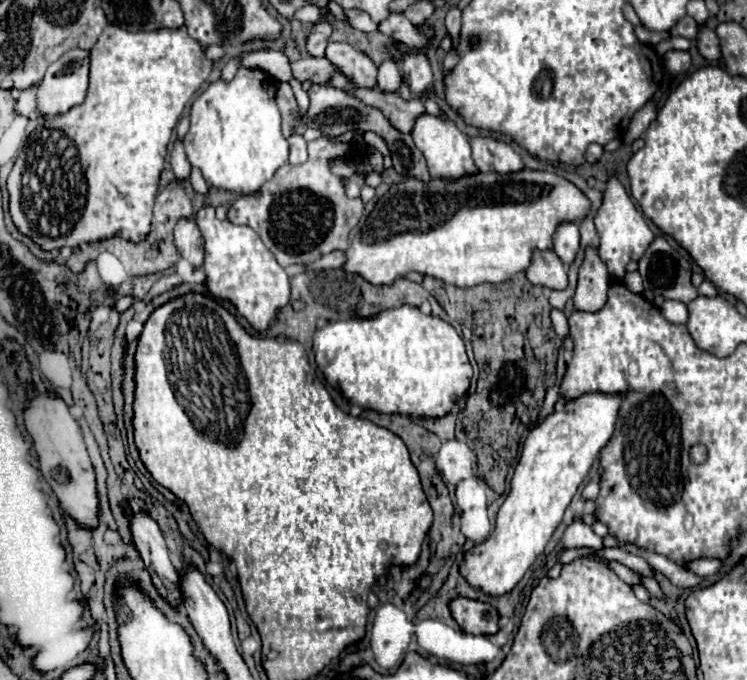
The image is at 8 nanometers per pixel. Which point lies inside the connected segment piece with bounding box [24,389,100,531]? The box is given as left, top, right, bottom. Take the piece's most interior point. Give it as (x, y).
(64, 462)

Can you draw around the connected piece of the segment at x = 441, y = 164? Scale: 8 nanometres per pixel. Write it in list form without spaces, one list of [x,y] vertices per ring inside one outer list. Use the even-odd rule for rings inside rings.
[[[422,115],[416,121],[412,137],[414,137],[416,147],[426,157],[432,177],[464,177],[464,173],[478,173],[478,169],[472,161],[472,149],[470,149],[468,137],[450,119]]]

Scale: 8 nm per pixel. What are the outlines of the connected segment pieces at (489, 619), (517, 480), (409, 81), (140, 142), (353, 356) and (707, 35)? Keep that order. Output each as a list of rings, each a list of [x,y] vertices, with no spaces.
[[[456,597],[450,603],[452,617],[456,623],[472,635],[494,635],[498,633],[498,613],[492,605],[482,601],[472,601],[466,597]]]
[[[588,393],[564,403],[564,407],[548,415],[542,425],[530,431],[514,469],[510,493],[498,509],[494,533],[484,543],[466,551],[464,561],[460,563],[460,575],[474,589],[480,589],[490,597],[500,597],[518,585],[560,525],[566,507],[588,475],[592,463],[598,459],[600,449],[610,441],[620,403],[620,395]]]
[[[410,53],[402,61],[404,83],[410,87],[414,97],[422,97],[432,85],[432,69],[422,53]]]
[[[108,25],[98,43],[90,49],[90,85],[88,85],[88,97],[84,99],[84,105],[76,105],[72,107],[68,113],[60,115],[54,119],[54,123],[44,123],[38,125],[30,139],[26,141],[24,149],[20,151],[10,175],[8,175],[8,207],[10,207],[10,215],[12,221],[16,225],[16,229],[30,237],[42,251],[60,251],[62,247],[70,247],[70,249],[78,249],[80,245],[90,245],[90,243],[98,243],[104,241],[108,237],[122,237],[126,241],[132,243],[140,243],[144,241],[144,237],[150,233],[150,221],[152,221],[152,207],[154,207],[154,197],[158,193],[158,183],[160,183],[160,173],[164,169],[164,157],[168,151],[168,141],[170,135],[178,123],[180,113],[184,111],[184,105],[192,99],[192,95],[200,89],[200,85],[208,79],[212,71],[212,63],[206,59],[204,55],[204,47],[194,41],[188,33],[186,27],[180,29],[160,29],[160,31],[136,31],[130,33],[126,29],[120,29],[116,25]]]
[[[402,305],[398,309],[382,311],[382,313],[374,315],[374,317],[370,317],[370,319],[348,319],[348,321],[332,321],[332,323],[328,323],[326,327],[322,327],[322,329],[318,329],[314,333],[314,355],[316,355],[318,369],[324,373],[326,381],[332,387],[338,387],[352,405],[360,405],[362,409],[374,409],[378,413],[394,413],[394,415],[408,415],[408,417],[444,417],[454,407],[454,403],[468,391],[470,379],[472,379],[472,365],[468,361],[466,347],[464,347],[464,341],[458,335],[458,331],[450,323],[442,321],[440,317],[424,315],[420,309],[410,307],[410,305]]]
[[[702,27],[696,35],[696,47],[702,57],[714,61],[720,57],[720,41],[710,27]]]

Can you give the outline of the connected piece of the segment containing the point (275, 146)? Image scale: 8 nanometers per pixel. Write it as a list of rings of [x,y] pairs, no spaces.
[[[238,69],[232,81],[224,83],[218,79],[194,101],[190,115],[190,131],[184,137],[184,149],[190,165],[202,171],[202,177],[208,185],[220,191],[236,191],[244,195],[260,193],[262,185],[270,181],[276,171],[288,161],[288,141],[280,131],[280,111],[276,107],[274,95],[276,81],[268,73],[254,69]]]

